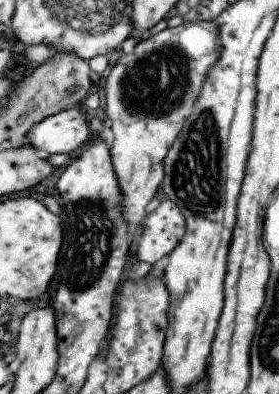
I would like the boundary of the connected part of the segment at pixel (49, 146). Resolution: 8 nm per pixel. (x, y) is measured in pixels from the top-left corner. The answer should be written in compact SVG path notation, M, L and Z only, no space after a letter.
M78 107L59 112L54 116L46 118L44 122L36 124L27 136L28 143L36 146L38 151L44 155L56 153L70 154L70 152L74 152L74 150L78 150L82 146L85 148L92 141L90 139L90 130L88 130L89 119L90 116L83 114Z

